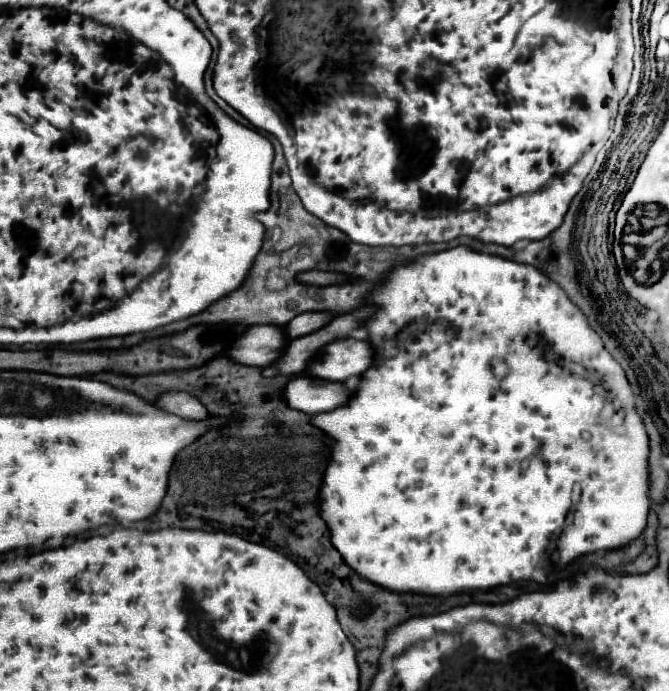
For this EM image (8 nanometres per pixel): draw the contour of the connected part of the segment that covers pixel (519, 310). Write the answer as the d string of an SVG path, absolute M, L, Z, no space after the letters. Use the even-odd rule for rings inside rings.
M457 245L439 253L417 257L407 265L391 269L391 273L387 273L387 281L383 281L383 285L375 285L365 305L375 305L375 317L367 317L367 321L363 321L363 329L367 331L367 341L371 345L383 343L385 337L395 335L411 319L426 317L429 322L434 323L422 326L424 329L417 332L414 341L407 343L407 347L401 347L395 357L377 359L373 367L369 367L361 375L361 383L353 391L347 405L311 417L311 425L317 425L317 429L323 429L323 433L327 433L327 437L333 437L335 441L331 465L327 465L323 489L319 491L319 513L323 513L327 529L331 529L331 545L341 553L343 561L347 561L347 565L351 565L351 569L361 579L371 581L393 593L437 597L453 597L469 591L491 591L499 585L509 585L517 581L537 581L547 585L549 571L541 567L541 563L547 563L551 559L551 549L559 549L559 561L565 567L577 557L601 549L625 547L645 531L651 507L649 437L645 433L645 425L635 413L635 401L621 365L611 357L611 353L607 353L601 337L591 329L583 311L575 303L571 303L567 293L563 293L563 289L555 281L551 281L545 273L539 273L539 269L535 269L533 265L523 265L497 255L477 253L467 245ZM439 321L448 322L451 328L442 327ZM535 331L539 331L547 343ZM491 357L509 357L511 373L505 379L499 381L491 373ZM605 405L613 407L611 417L603 417ZM581 433L589 433L589 439L583 439Z

